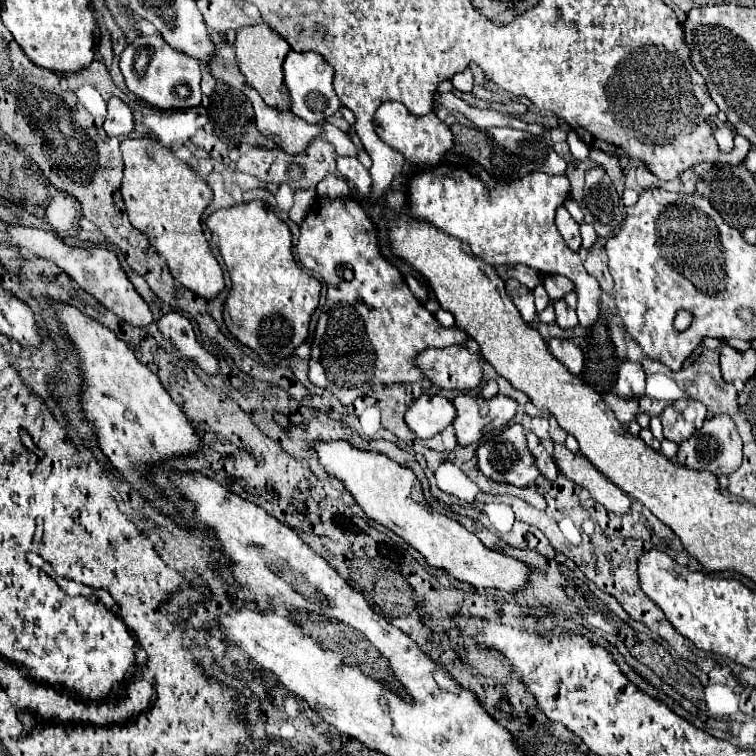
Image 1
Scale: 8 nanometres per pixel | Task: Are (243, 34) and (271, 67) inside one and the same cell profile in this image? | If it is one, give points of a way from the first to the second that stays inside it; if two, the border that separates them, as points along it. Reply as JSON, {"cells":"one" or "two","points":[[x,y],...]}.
{"cells":"one","points":[[254,50]]}

